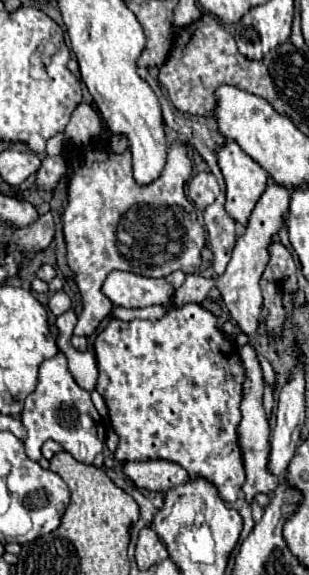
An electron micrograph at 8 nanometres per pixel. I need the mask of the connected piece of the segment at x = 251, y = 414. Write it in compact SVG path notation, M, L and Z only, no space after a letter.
M251 346L239 348L239 354L241 354L243 366L247 370L247 382L243 386L245 396L241 402L243 420L239 424L239 444L243 446L243 464L245 464L245 474L247 474L247 480L243 484L243 494L245 494L245 500L249 504L253 504L257 494L273 494L275 488L279 486L279 478L269 472L269 452L271 452L271 448L269 448L269 424L267 424L267 416L263 410L263 402L261 402L263 400L263 372L261 372L259 360L255 356L255 350Z

